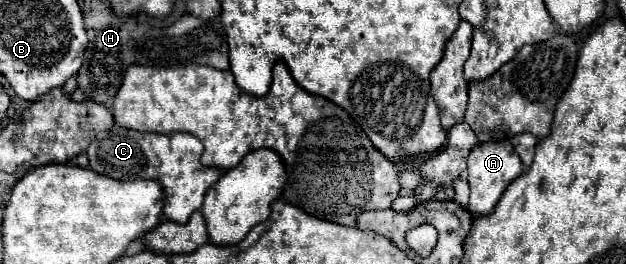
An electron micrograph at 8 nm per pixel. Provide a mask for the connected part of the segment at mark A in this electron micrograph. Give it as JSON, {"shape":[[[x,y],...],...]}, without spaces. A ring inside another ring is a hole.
{"shape":[[[508,140],[502,142],[482,142],[476,144],[468,154],[468,184],[470,184],[470,204],[468,210],[474,214],[490,214],[498,200],[502,198],[506,186],[524,172],[518,154],[512,150]]]}

